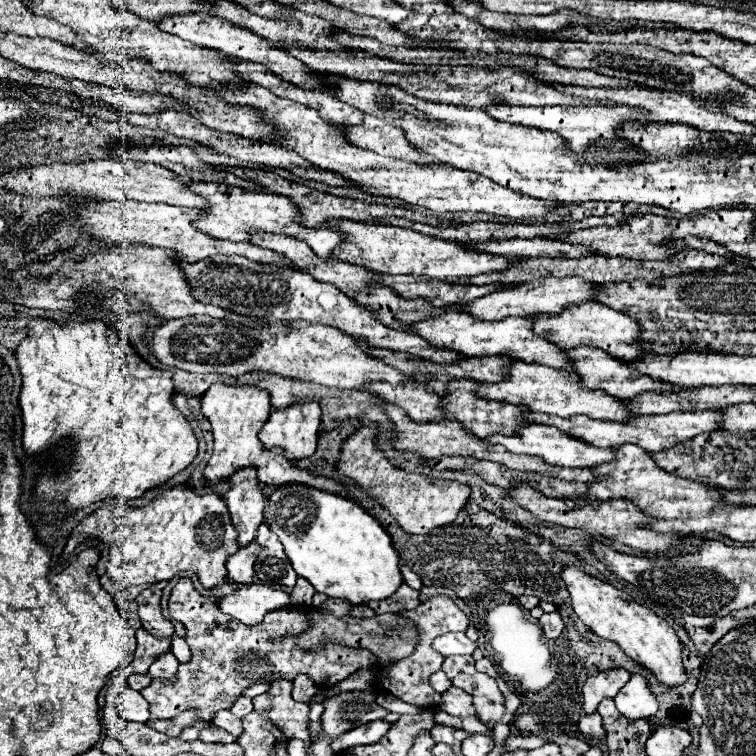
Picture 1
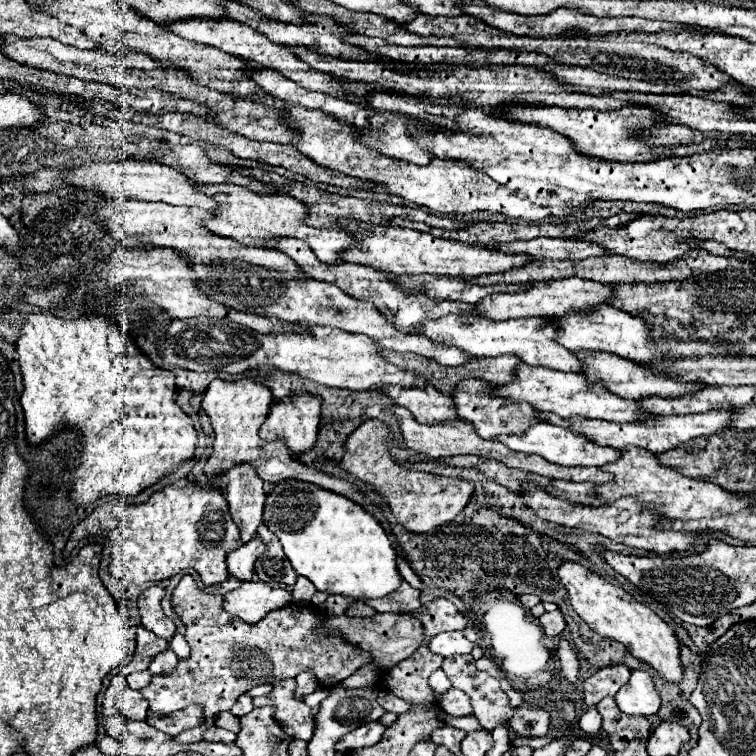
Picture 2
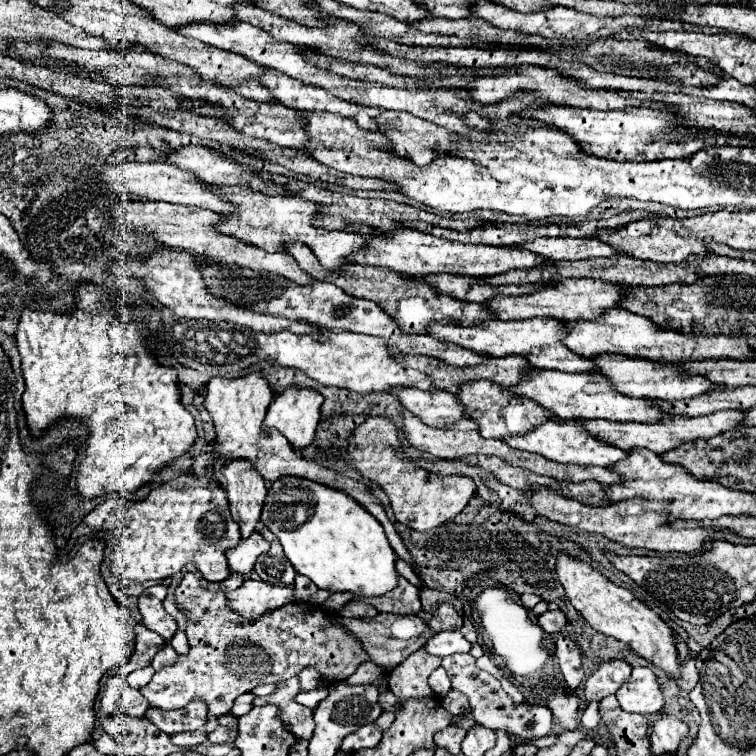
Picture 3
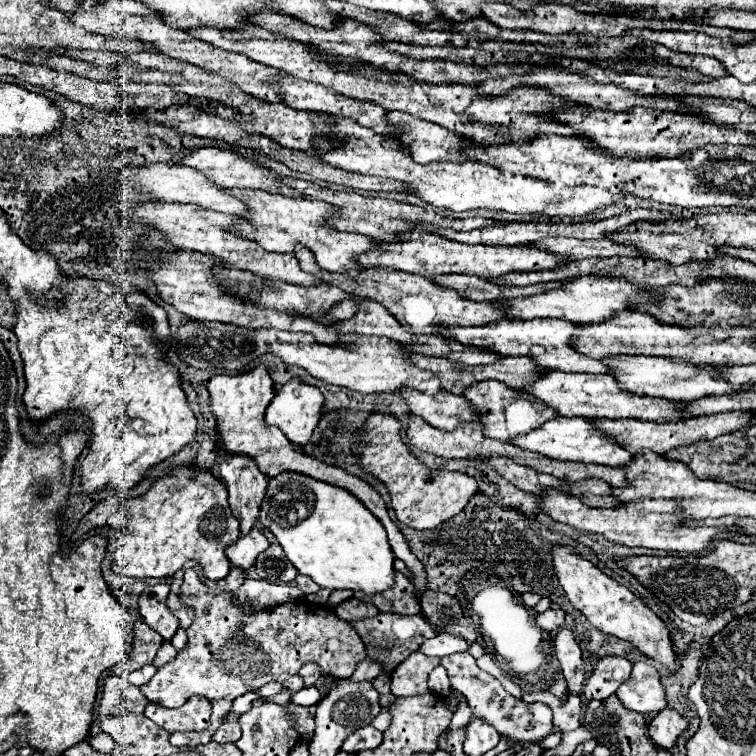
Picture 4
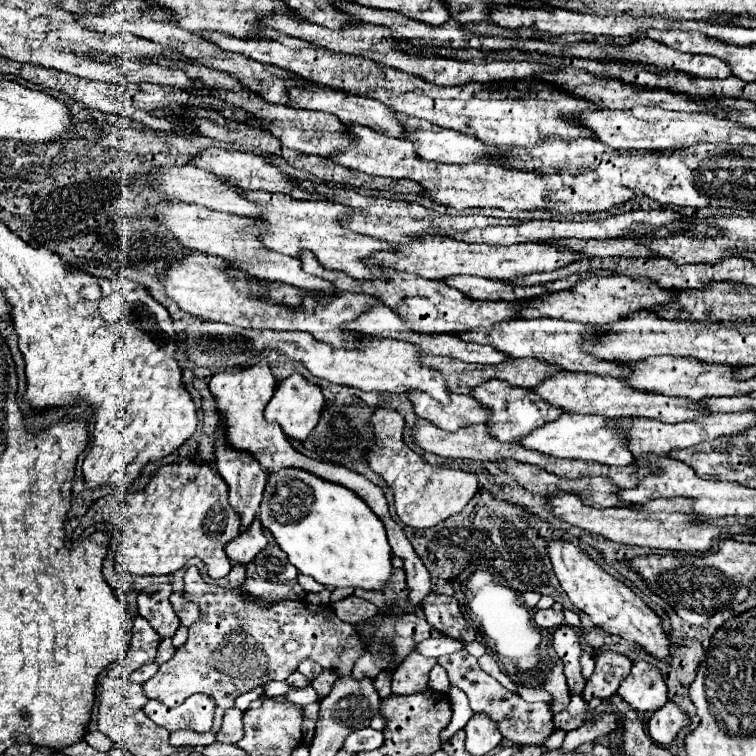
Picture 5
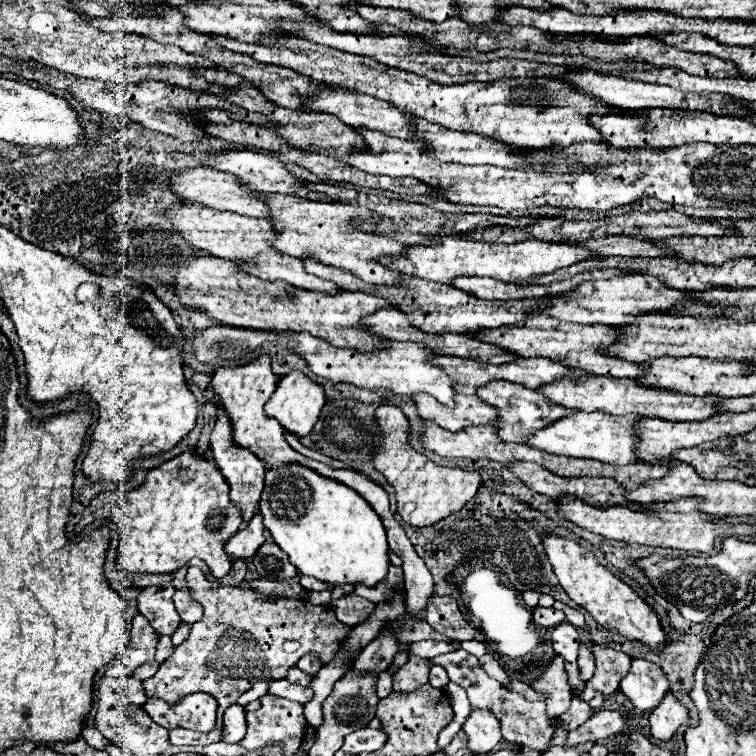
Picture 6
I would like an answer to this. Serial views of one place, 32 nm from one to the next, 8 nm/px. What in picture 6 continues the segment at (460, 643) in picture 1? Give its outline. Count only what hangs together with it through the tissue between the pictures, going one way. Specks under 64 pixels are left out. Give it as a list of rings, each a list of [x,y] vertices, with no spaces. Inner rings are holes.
[[[424,640],[424,642],[412,642],[408,644],[408,656],[420,656],[420,658],[432,658],[438,654],[446,654],[456,650],[454,644],[446,644],[446,642],[436,642],[436,640]]]

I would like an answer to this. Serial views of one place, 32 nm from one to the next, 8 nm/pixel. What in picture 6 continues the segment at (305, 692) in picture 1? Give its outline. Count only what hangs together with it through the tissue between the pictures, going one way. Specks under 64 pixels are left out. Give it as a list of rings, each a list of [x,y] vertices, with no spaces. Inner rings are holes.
[[[308,654],[308,656],[302,656],[302,658],[300,658],[298,668],[300,668],[300,670],[304,670],[306,674],[314,676],[314,674],[322,668],[322,664],[320,664],[320,660],[318,660],[314,654]]]

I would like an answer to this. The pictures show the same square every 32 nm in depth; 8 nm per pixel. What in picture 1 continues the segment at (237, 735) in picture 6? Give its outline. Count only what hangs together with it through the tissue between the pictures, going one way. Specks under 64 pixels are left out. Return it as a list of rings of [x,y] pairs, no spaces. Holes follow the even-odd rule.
[[[206,728],[202,732],[200,740],[202,742],[224,742],[224,744],[228,744],[228,742],[236,742],[236,736],[232,736],[230,732],[226,732],[222,728]]]

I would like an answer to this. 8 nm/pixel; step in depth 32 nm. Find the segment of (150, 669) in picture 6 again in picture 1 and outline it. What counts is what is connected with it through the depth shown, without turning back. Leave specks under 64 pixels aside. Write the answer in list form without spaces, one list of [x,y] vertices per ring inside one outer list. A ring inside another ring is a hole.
[[[132,674],[132,676],[128,678],[128,682],[130,682],[130,688],[134,688],[134,690],[142,690],[142,688],[150,686],[152,678],[150,678],[150,674]]]

